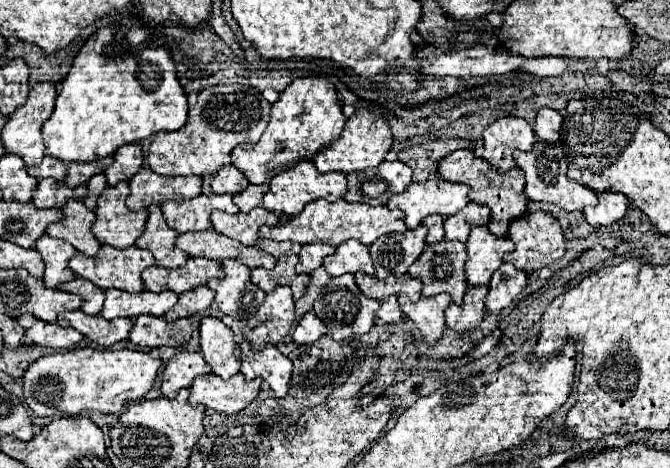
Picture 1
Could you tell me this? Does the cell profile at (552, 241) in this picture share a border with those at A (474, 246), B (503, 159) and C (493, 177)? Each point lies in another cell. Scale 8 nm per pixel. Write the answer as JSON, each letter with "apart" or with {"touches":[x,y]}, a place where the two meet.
{"A":{"touches":[514,246]},"B":"apart","C":{"touches":[511,220]}}

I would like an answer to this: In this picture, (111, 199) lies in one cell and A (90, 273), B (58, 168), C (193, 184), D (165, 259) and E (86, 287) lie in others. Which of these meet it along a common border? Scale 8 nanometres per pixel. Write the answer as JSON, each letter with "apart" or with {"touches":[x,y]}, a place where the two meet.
{"A":{"touches":[116,247]},"B":"apart","C":{"touches":[126,199]},"D":{"touches":[144,226]},"E":"apart"}

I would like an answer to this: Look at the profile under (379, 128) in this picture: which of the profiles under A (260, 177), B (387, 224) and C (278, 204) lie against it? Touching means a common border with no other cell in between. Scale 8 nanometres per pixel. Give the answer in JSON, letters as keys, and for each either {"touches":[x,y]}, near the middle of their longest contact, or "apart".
{"A":{"touches":[331,142]},"B":"apart","C":{"touches":[326,172]}}

